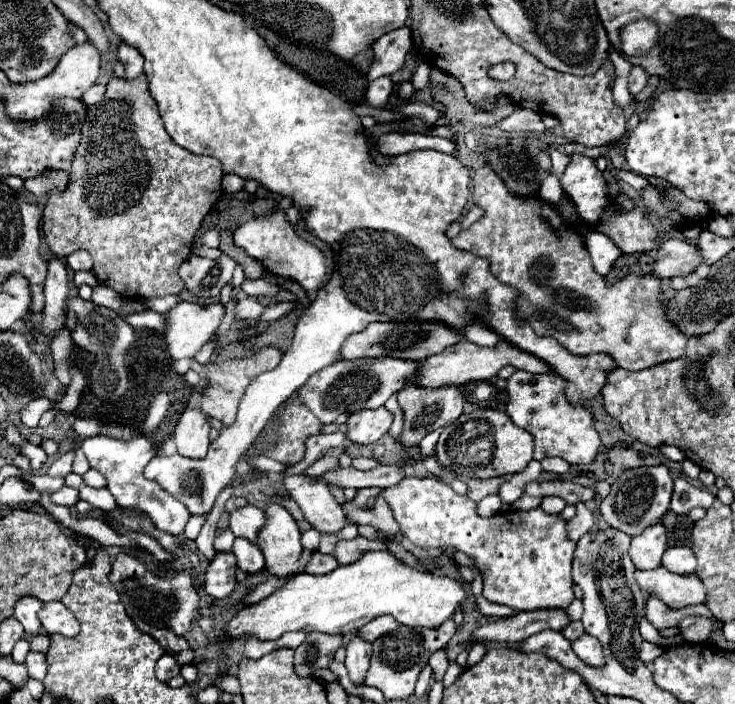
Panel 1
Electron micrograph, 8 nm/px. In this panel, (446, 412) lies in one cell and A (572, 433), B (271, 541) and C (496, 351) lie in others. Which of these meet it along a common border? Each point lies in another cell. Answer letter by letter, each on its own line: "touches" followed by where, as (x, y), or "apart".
A: apart
B: apart
C: touches (437, 386)

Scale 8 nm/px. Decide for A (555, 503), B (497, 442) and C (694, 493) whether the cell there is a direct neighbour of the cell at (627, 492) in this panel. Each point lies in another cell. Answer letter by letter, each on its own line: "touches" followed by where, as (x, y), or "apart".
A: apart
B: apart
C: touches (671, 492)

